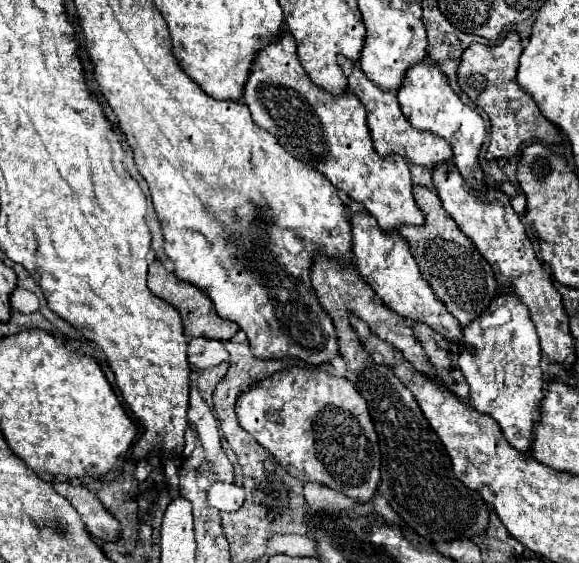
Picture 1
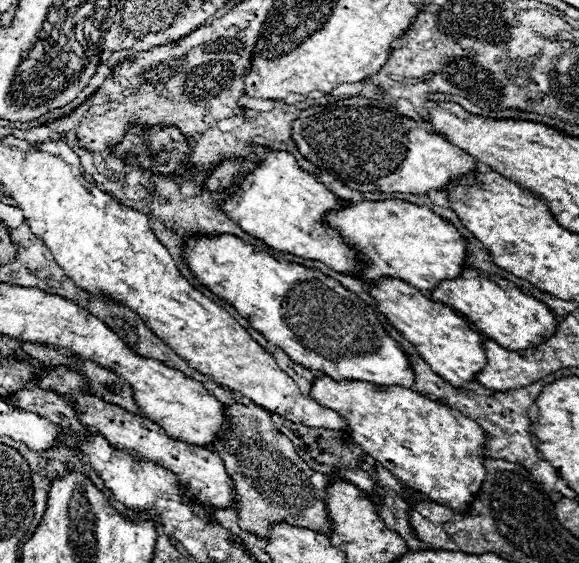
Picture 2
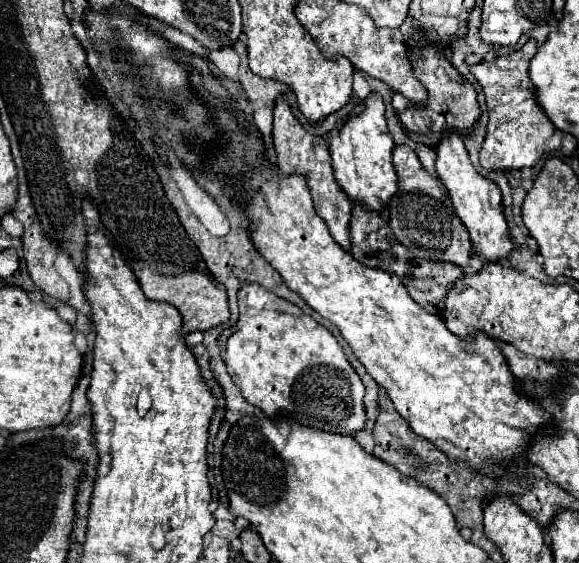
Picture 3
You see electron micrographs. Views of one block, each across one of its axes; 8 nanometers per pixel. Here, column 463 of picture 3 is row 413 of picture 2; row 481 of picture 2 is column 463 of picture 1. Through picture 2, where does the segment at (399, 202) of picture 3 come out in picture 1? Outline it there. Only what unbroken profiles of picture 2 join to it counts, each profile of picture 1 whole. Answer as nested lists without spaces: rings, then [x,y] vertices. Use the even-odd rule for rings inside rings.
[[[412,186],[412,190],[414,190],[414,200],[424,214],[424,224],[420,228],[404,224],[398,228],[398,232],[410,244],[410,252],[420,268],[420,274],[432,286],[434,294],[442,300],[448,312],[462,326],[466,326],[476,316],[480,316],[488,308],[490,300],[496,296],[498,284],[494,272],[490,264],[484,260],[484,256],[476,252],[472,240],[468,240],[468,236],[464,236],[464,232],[456,226],[456,222],[446,214],[438,194],[424,186]]]

